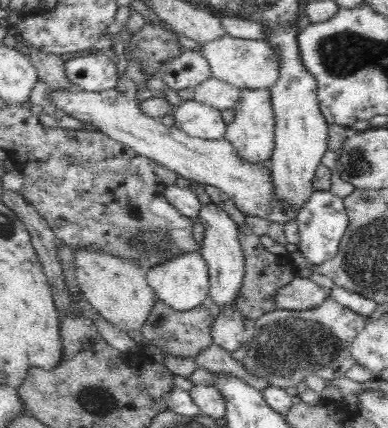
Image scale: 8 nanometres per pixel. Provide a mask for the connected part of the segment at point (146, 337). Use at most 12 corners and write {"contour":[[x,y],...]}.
{"contour":[[155,301],[143,327],[163,355],[195,357],[213,345],[207,305],[177,311]]}

